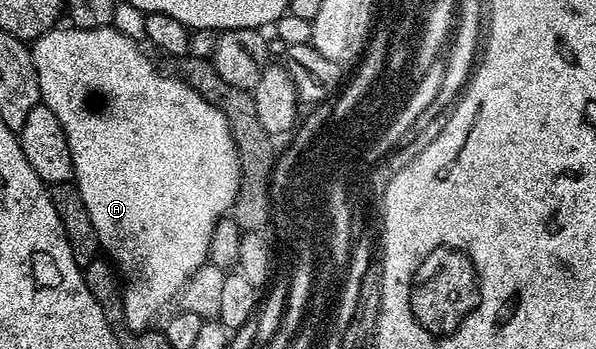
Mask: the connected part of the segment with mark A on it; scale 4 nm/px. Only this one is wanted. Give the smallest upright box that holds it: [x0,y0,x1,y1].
[30,26,240,332]

